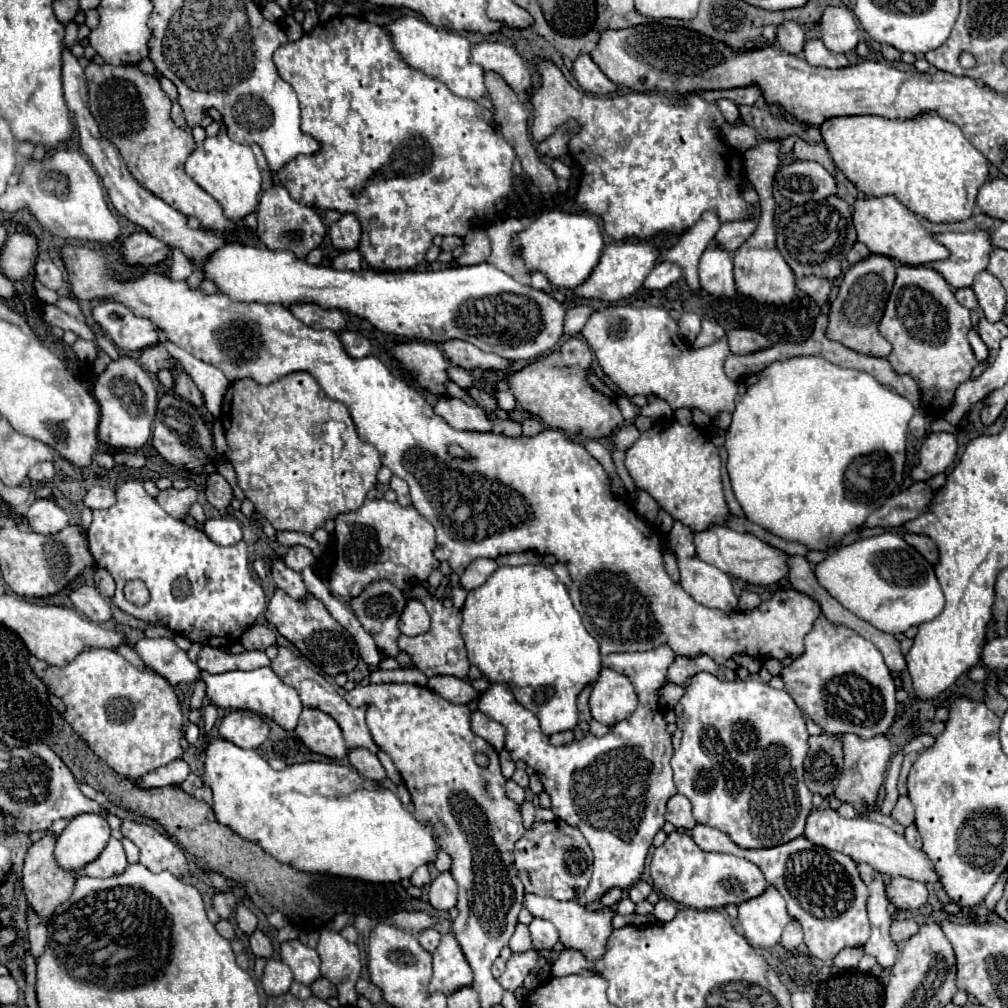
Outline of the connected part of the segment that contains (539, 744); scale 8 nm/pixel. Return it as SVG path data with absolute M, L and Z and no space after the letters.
M666 644L646 652L616 652L616 654L602 656L602 666L612 670L620 668L622 674L628 676L628 680L636 690L638 706L630 718L614 724L606 736L598 738L594 734L588 734L582 740L574 740L572 744L566 746L550 744L548 736L540 732L538 718L514 700L506 684L490 684L490 688L482 692L478 698L478 710L506 728L506 750L510 752L512 760L526 762L540 776L544 784L544 792L552 800L552 812L556 814L556 818L580 828L582 836L592 848L594 852L592 880L588 890L580 898L576 898L582 906L600 898L610 888L624 890L636 884L644 872L644 862L652 846L652 838L666 822L664 820L666 802L676 794L676 786L672 782L672 768L670 768L672 742L670 742L670 734L666 732L666 722L658 706L658 690L666 684L666 670L672 664L672 660L674 660L674 652Z

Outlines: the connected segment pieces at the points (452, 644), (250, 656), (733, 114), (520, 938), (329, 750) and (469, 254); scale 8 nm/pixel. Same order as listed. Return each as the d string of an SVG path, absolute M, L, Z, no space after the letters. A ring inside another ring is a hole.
M416 586L416 588L409 588L407 595L410 598L422 600L424 606L428 606L428 614L430 614L431 624L430 630L426 634L420 634L420 636L400 636L398 640L398 646L400 650L404 650L406 654L410 654L414 666L424 672L428 678L432 676L438 676L438 674L452 674L456 678L466 678L468 676L468 668L470 668L470 662L468 662L468 656L466 656L466 648L464 648L464 642L462 642L462 636L460 636L460 624L462 624L462 614L458 608L446 608L444 604L432 598L428 592L424 592L426 588L424 586ZM448 650L456 650L456 654L460 656L460 660L450 666L446 662L446 652Z
M202 646L196 664L210 674L220 674L228 670L254 670L254 668L270 666L270 660L264 652L256 652L256 650L230 654L214 646Z
M720 98L720 100L716 100L716 104L718 104L718 108L722 110L726 122L734 122L734 120L740 116L740 110L738 110L738 106L736 106L732 100Z
M518 924L516 932L510 938L510 950L512 952L526 952L532 950L532 942L530 942L530 932L526 924Z
M304 708L296 726L296 736L316 754L328 758L344 758L348 748L336 720L316 708Z
M472 228L472 230L464 236L464 240L466 240L464 252L462 252L462 256L456 260L456 264L460 264L460 266L470 266L470 264L486 262L486 258L490 256L490 240L488 240L486 232L480 230L480 228Z

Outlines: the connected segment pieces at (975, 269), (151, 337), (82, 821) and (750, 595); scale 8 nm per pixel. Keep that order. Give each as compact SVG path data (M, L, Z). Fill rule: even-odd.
M974 228L972 232L936 234L936 240L950 250L950 258L932 262L930 268L938 270L956 290L972 286L972 280L976 274L986 270L990 254L994 252L992 232L986 228Z
M104 300L94 308L92 316L104 334L110 334L110 338L122 350L134 352L158 342L156 326L148 318L134 316L134 312L120 302Z
M80 814L70 820L56 842L56 860L66 870L82 870L104 850L110 838L110 826L102 816Z
M744 589L740 595L740 600L736 608L737 611L750 611L762 603L760 596L750 590Z

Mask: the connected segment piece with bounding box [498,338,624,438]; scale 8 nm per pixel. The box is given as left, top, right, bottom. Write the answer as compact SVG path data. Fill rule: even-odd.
M568 338L560 344L558 350L502 378L498 382L498 390L508 388L514 394L516 402L526 412L538 416L550 428L562 430L570 436L576 434L584 438L612 436L616 430L624 426L624 418L612 398L594 390L586 382L590 364L592 364L592 352L588 344L582 338Z

